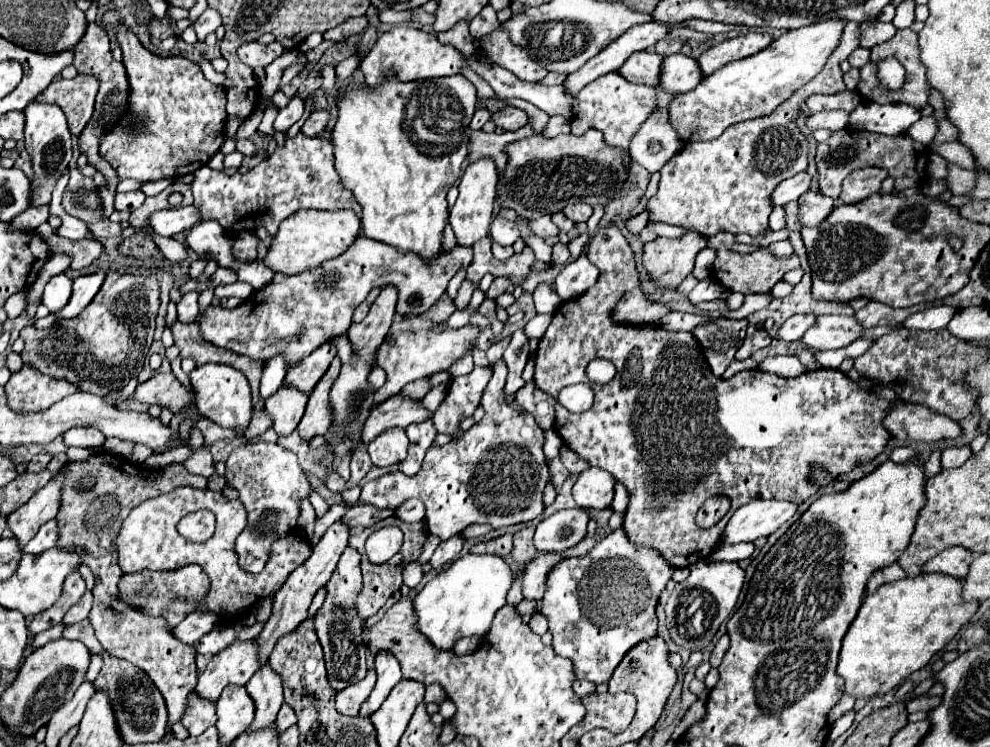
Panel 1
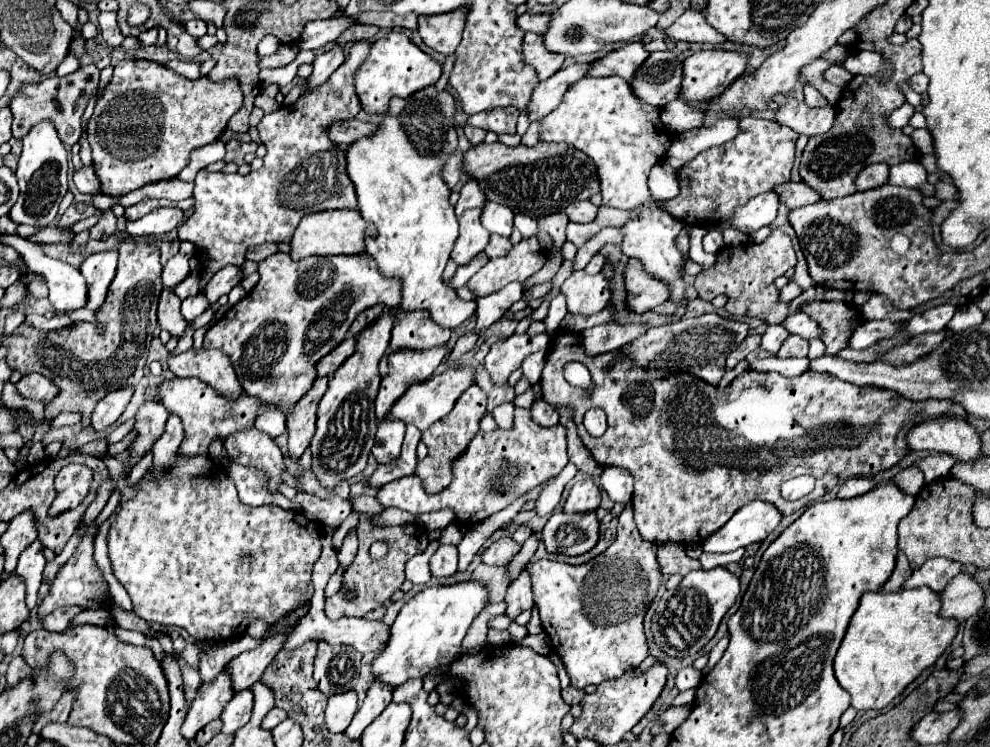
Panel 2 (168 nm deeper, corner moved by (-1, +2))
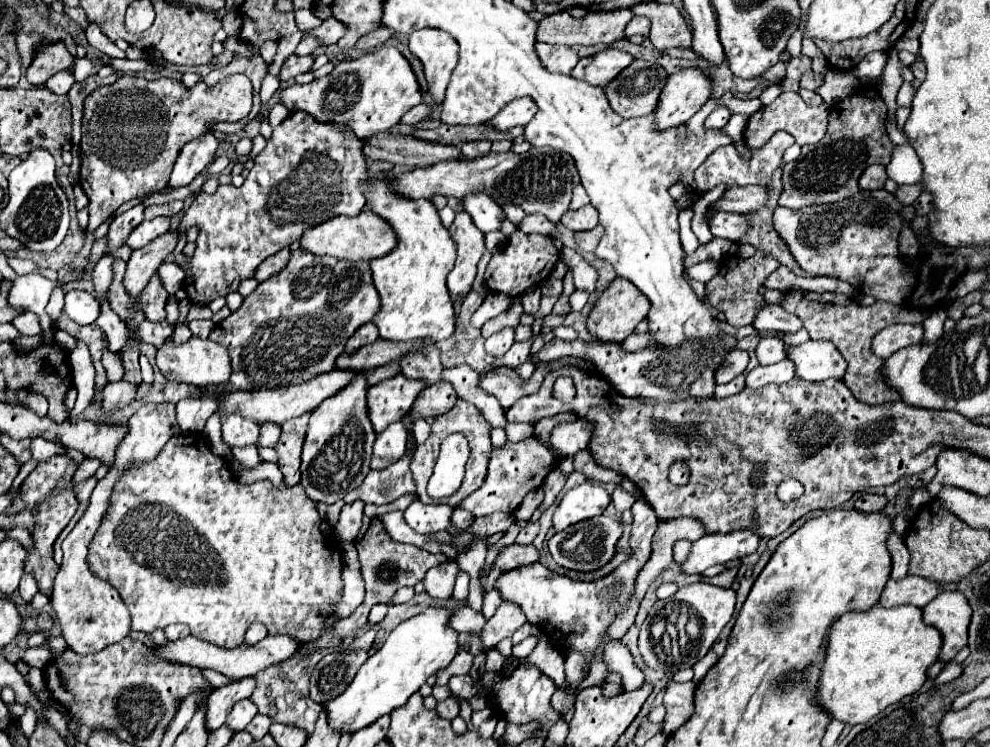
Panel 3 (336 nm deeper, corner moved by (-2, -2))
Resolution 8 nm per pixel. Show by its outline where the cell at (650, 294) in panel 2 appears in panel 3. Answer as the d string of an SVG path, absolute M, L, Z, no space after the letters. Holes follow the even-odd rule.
M616 278L596 300L592 312L588 314L586 328L600 342L618 342L620 344L624 338L628 338L634 332L636 324L646 318L648 310L650 310L648 298L640 290L636 290L636 286L632 282L628 282L624 278Z

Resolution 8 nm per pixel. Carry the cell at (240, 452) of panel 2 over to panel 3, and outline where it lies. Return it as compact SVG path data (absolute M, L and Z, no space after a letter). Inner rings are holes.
M238 414L222 418L222 438L228 446L248 446L258 442L260 426Z

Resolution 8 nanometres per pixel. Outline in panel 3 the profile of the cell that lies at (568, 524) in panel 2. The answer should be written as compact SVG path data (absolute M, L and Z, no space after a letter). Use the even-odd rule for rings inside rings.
M602 514L602 516L590 518L590 520L578 522L576 526L570 526L564 532L554 534L548 542L548 550L560 566L576 570L576 572L592 572L612 560L612 556L616 554L616 544L620 540L622 532L624 532L624 528L618 518Z

